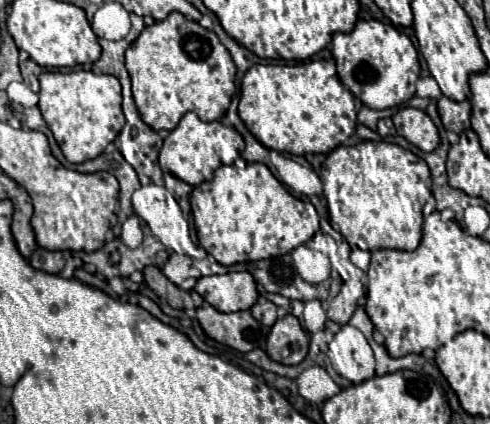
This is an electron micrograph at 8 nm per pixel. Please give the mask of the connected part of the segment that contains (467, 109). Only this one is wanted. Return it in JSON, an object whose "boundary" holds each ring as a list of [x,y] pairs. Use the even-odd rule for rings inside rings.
{"boundary":[[[441,96],[437,100],[437,112],[441,116],[441,122],[445,130],[451,130],[455,134],[461,134],[465,128],[469,128],[469,116],[471,116],[471,104],[469,100],[451,100],[447,96]]]}

